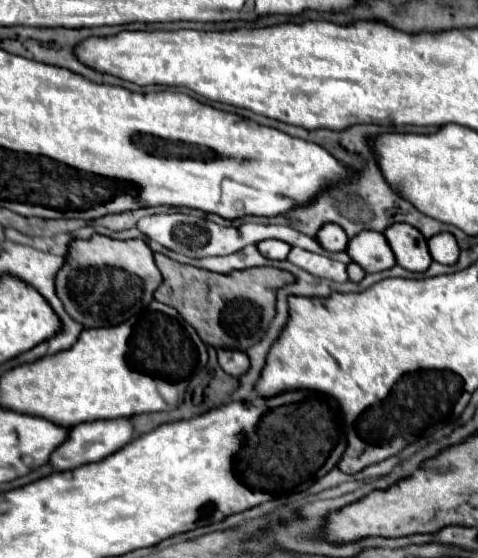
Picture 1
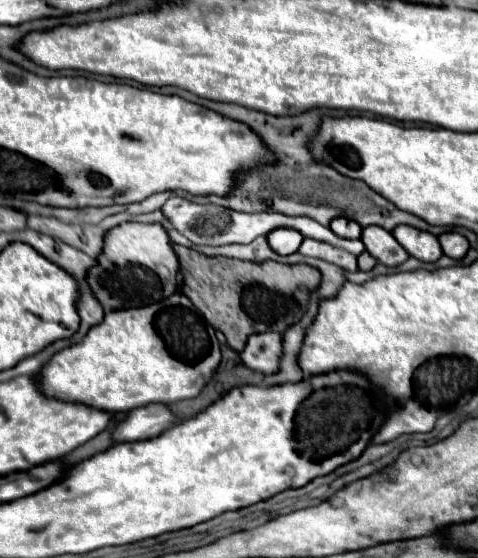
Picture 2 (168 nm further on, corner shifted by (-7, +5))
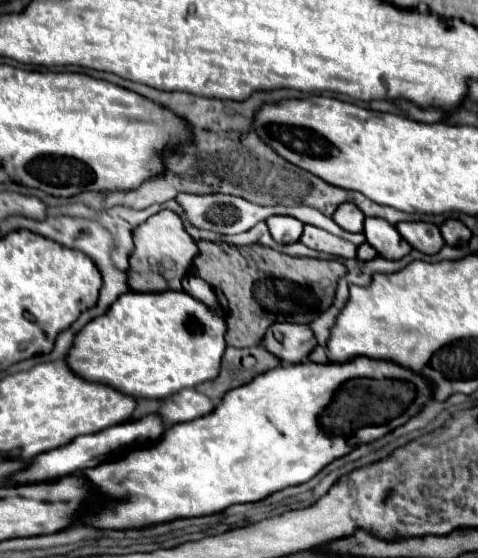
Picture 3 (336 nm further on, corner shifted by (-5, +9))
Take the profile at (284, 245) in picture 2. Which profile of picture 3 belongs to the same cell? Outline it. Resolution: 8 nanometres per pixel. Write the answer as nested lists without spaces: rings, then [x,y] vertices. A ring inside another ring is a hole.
[[[271,216],[267,220],[267,226],[269,226],[271,236],[279,244],[299,242],[301,232],[303,232],[303,222],[299,222],[297,218],[291,218],[291,216]]]

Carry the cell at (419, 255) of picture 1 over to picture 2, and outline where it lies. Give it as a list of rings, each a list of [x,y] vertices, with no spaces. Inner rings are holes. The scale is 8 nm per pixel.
[[[399,226],[393,230],[393,236],[403,244],[403,248],[413,256],[423,262],[435,262],[443,256],[443,250],[439,246],[437,236],[411,228],[411,226]]]

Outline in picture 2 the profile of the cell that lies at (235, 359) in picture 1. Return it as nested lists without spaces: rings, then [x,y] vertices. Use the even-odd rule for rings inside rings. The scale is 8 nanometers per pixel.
[[[277,332],[251,334],[241,356],[243,364],[251,364],[251,368],[263,374],[275,374],[279,372],[279,362],[283,356],[283,336]]]

